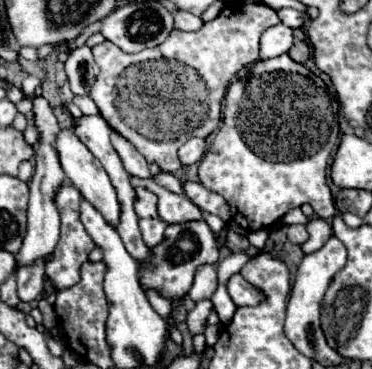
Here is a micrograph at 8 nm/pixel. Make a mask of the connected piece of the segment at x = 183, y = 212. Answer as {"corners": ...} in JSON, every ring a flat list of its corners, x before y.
{"corners":[[131,176,131,184,137,188,147,188,151,190,157,198,159,198,159,218,165,220,167,224,183,224,183,222,191,222,191,220,203,220,203,212,183,194,173,194,169,190,165,190,163,186,159,186,153,178,137,178]]}

